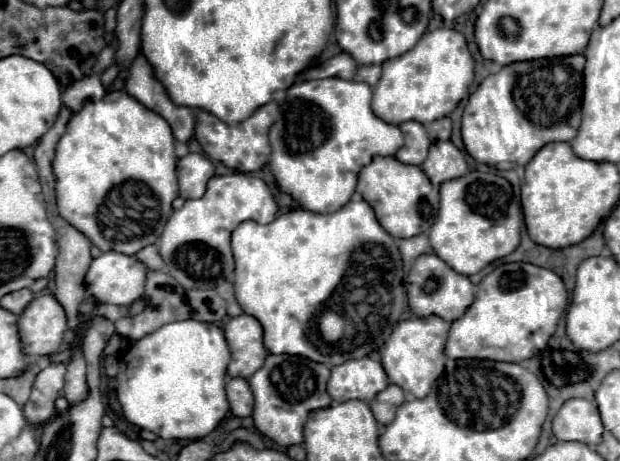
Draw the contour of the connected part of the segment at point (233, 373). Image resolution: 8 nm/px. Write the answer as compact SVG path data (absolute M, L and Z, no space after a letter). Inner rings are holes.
M239 315L225 323L223 331L231 349L229 377L249 379L253 371L261 369L261 363L269 355L263 345L263 327L251 315Z

